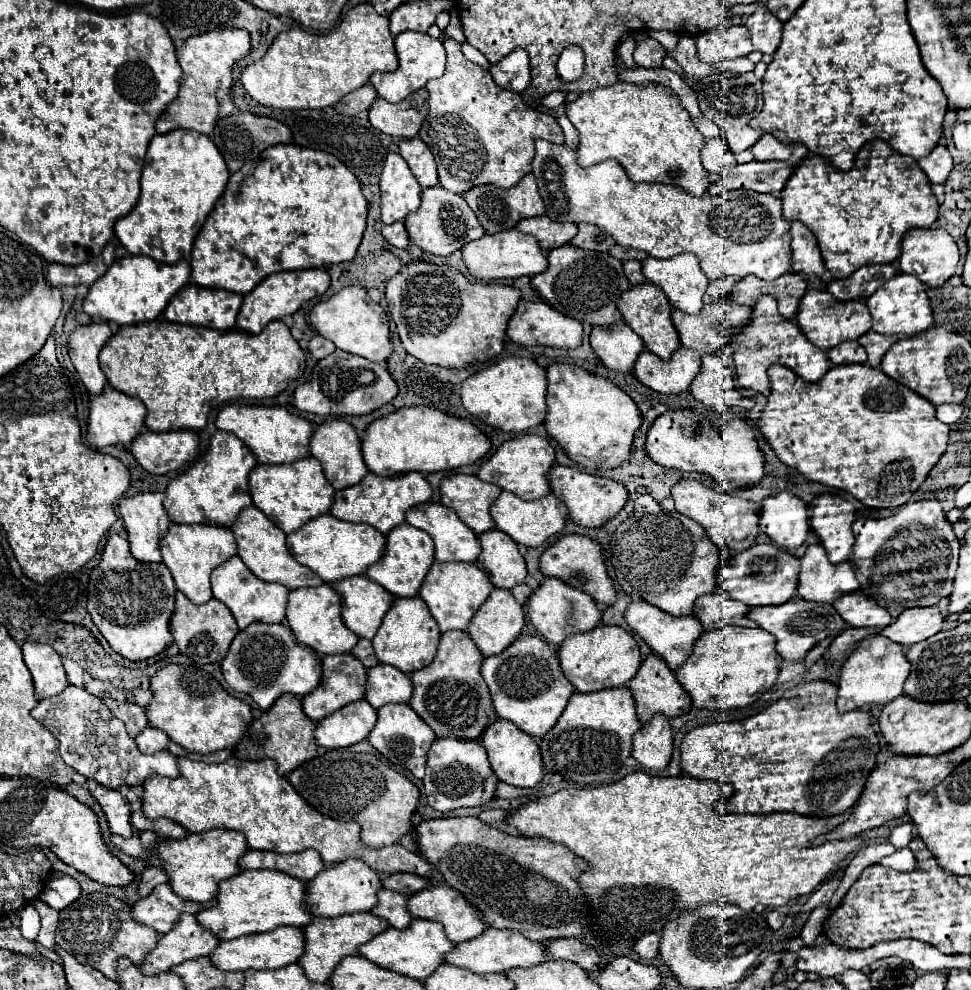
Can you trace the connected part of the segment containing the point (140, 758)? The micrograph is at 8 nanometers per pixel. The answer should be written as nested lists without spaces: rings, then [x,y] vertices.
[[[68,686],[58,696],[40,700],[32,710],[32,718],[36,718],[58,738],[60,756],[70,768],[88,780],[96,780],[104,788],[118,790],[120,786],[140,786],[152,774],[168,778],[178,778],[180,774],[178,762],[168,750],[158,754],[140,754],[136,742],[126,734],[122,722],[110,714],[100,698],[88,694],[84,688]]]

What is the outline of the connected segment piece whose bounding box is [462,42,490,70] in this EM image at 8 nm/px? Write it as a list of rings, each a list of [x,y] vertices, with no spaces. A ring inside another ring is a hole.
[[[464,42],[464,44],[462,44],[462,52],[464,52],[464,56],[466,56],[470,62],[478,64],[480,68],[484,68],[484,70],[488,70],[488,68],[490,68],[490,62],[480,54],[480,50],[476,50],[476,48],[474,48],[474,46],[470,46],[468,42]]]

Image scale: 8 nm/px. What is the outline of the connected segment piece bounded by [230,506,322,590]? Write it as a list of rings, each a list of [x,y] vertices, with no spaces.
[[[248,506],[244,508],[236,522],[232,524],[232,534],[236,538],[236,546],[238,546],[238,556],[242,558],[242,562],[260,578],[266,582],[278,582],[284,584],[288,590],[296,590],[296,588],[304,588],[304,586],[320,586],[322,578],[318,578],[316,574],[312,574],[306,566],[298,564],[292,554],[286,548],[286,534],[272,524],[256,506]]]

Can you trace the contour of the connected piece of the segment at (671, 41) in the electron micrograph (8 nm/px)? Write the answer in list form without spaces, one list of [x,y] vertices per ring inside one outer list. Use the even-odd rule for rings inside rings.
[[[648,30],[648,34],[658,40],[666,50],[674,50],[674,44],[678,44],[678,34],[668,30]]]

